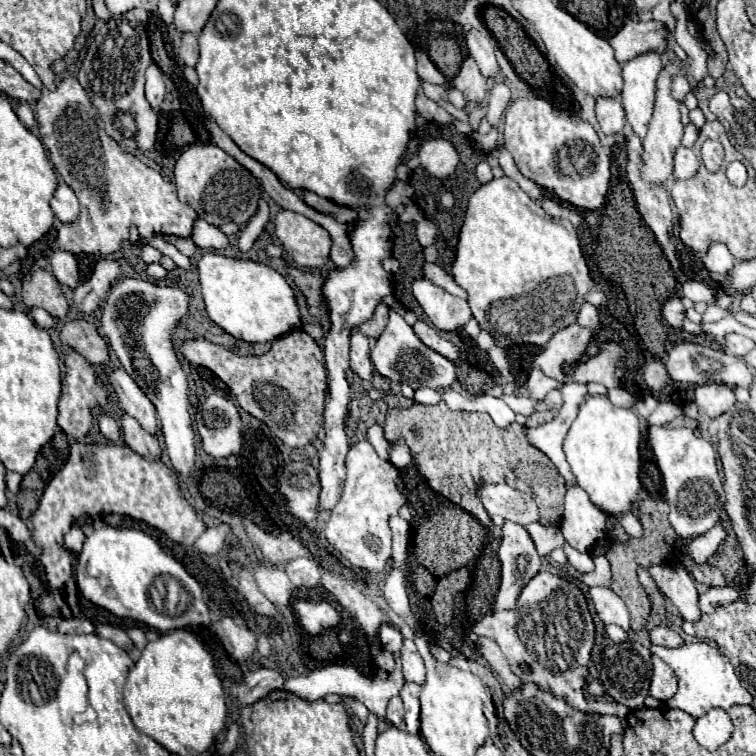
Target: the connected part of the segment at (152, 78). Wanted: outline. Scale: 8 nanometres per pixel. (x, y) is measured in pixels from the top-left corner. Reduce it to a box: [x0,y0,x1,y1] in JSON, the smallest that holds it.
[146,64,164,112]

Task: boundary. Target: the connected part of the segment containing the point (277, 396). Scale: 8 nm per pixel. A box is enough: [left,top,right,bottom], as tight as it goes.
[180,330,328,446]

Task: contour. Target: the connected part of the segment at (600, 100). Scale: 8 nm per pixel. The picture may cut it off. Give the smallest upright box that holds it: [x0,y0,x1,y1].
[596,96,626,134]

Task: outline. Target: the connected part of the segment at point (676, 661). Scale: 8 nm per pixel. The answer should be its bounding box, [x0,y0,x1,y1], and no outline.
[650,642,754,718]

